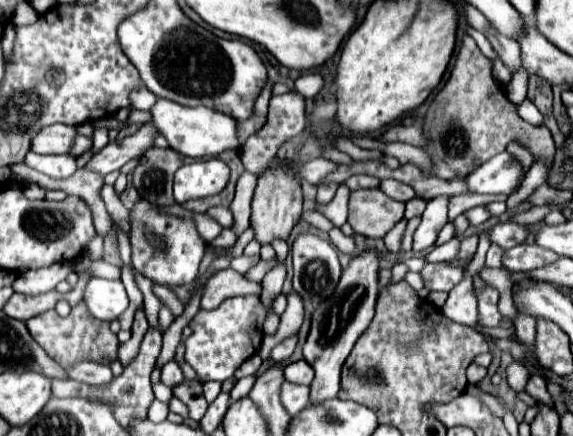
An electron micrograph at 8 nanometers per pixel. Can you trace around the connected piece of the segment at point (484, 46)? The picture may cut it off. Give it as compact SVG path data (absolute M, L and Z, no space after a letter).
M473 29L473 33L471 33L471 37L475 39L475 43L479 45L479 49L481 49L481 51L483 51L483 53L485 53L485 55L487 55L489 59L497 59L497 55L495 55L495 51L491 49L491 45L489 45L489 41L487 41L487 39L485 39L485 37L483 37L483 35L479 33L479 31L475 31L475 29Z

